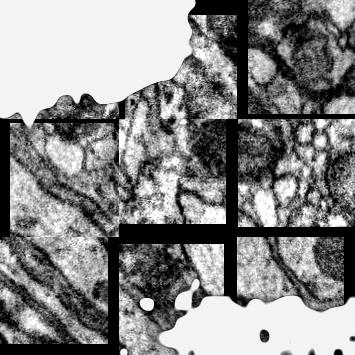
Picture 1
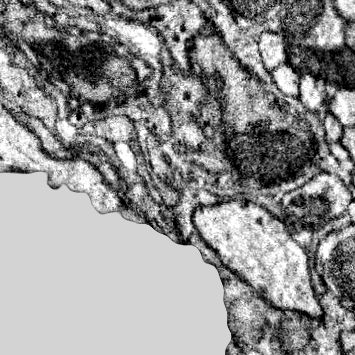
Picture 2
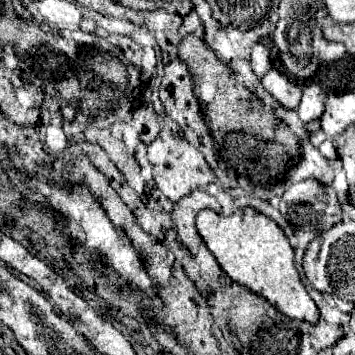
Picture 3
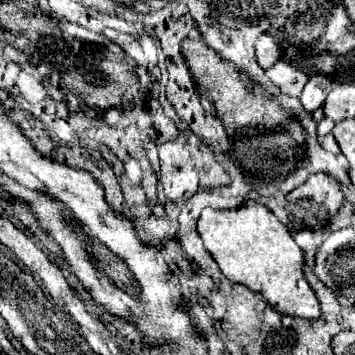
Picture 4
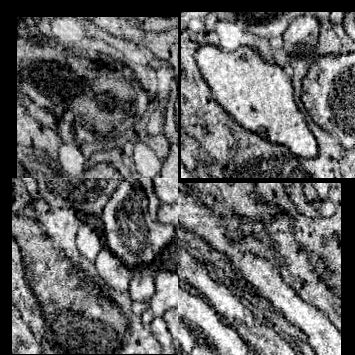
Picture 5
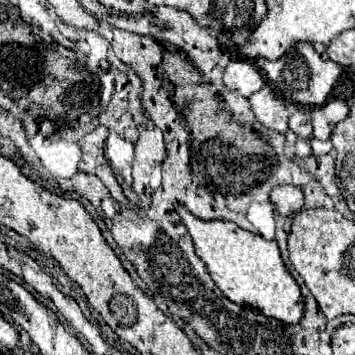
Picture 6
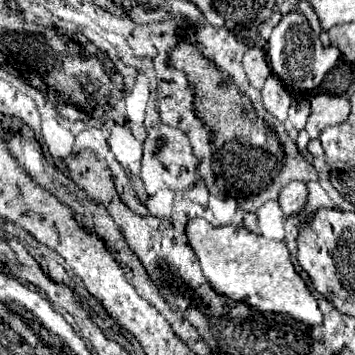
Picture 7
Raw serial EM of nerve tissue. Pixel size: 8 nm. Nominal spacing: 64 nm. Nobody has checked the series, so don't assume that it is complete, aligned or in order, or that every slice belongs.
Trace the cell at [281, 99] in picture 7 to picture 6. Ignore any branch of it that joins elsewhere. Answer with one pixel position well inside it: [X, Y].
[270, 112]

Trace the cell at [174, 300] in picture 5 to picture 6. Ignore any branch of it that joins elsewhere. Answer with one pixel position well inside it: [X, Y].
[325, 117]

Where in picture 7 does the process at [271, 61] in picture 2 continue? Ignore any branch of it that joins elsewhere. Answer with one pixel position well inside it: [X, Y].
[256, 69]

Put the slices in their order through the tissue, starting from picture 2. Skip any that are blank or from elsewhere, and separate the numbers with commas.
2, 4, 3, 5, 7, 1, 6

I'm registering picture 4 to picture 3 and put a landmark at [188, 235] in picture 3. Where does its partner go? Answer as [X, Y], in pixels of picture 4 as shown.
[186, 240]

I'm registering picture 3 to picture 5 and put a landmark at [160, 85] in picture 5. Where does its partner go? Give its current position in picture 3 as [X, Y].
[144, 68]

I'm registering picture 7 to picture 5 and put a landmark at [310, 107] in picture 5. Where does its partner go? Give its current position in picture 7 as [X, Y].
[312, 270]

